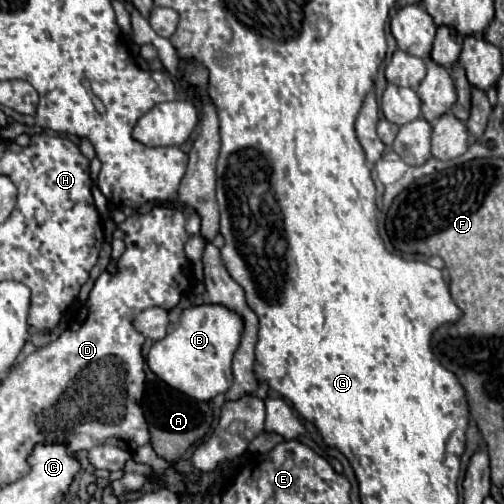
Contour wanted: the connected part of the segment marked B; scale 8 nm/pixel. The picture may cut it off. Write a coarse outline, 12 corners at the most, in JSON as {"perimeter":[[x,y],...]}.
{"perimeter":[[189,306],[147,364],[171,388],[211,400],[233,382],[243,316]]}

